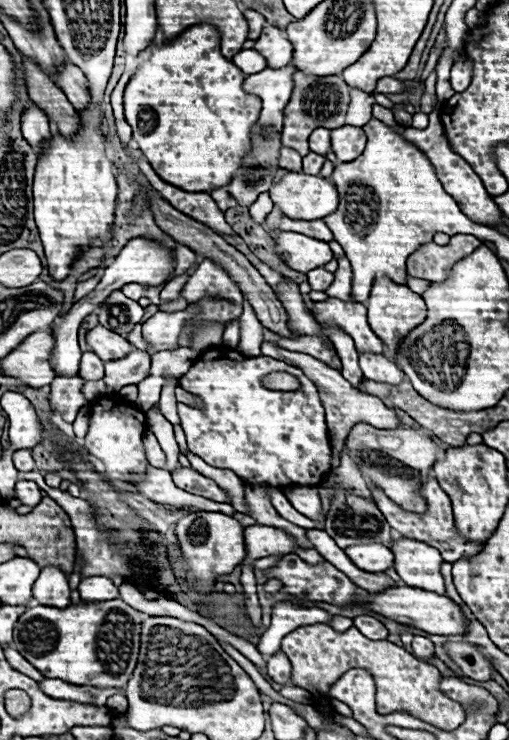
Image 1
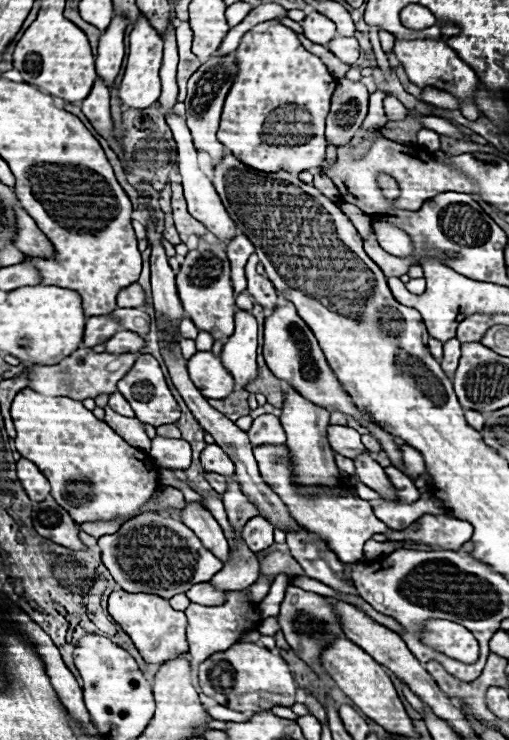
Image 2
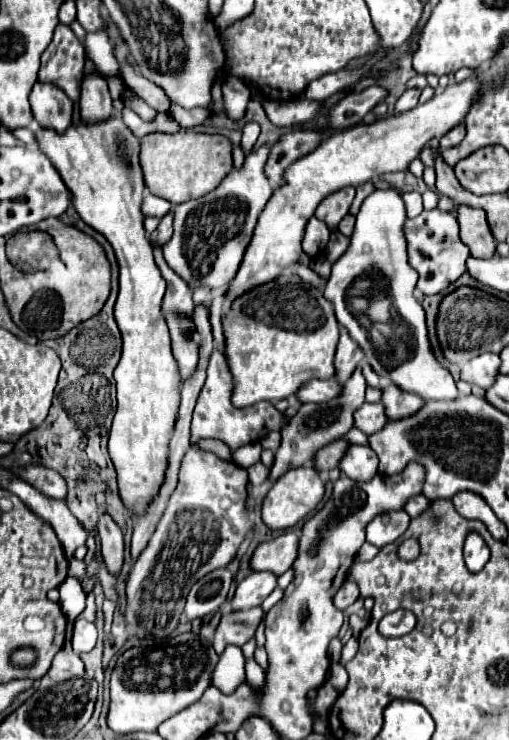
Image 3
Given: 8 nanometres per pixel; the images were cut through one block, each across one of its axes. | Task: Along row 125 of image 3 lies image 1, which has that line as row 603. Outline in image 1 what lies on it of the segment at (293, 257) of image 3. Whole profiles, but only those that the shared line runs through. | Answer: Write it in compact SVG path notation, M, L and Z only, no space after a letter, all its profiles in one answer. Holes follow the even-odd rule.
M396 586L396 588L388 588L382 594L370 594L370 600L360 602L360 604L368 604L370 610L382 616L388 616L394 622L408 624L408 626L414 626L414 628L420 628L424 632L438 634L438 636L458 636L458 634L462 636L466 634L466 628L468 628L468 620L462 608L454 600L436 592L426 592L426 590L410 588L410 586Z

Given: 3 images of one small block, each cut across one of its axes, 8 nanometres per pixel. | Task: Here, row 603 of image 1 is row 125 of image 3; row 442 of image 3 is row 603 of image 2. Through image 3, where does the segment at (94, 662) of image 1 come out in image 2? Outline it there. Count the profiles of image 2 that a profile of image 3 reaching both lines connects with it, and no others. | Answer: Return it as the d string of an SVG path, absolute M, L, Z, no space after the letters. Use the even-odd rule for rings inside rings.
M116 590L108 600L108 614L116 624L132 638L134 646L142 654L148 664L164 664L184 652L188 652L186 644L186 616L180 610L174 610L168 600L152 594L128 594L124 590Z

